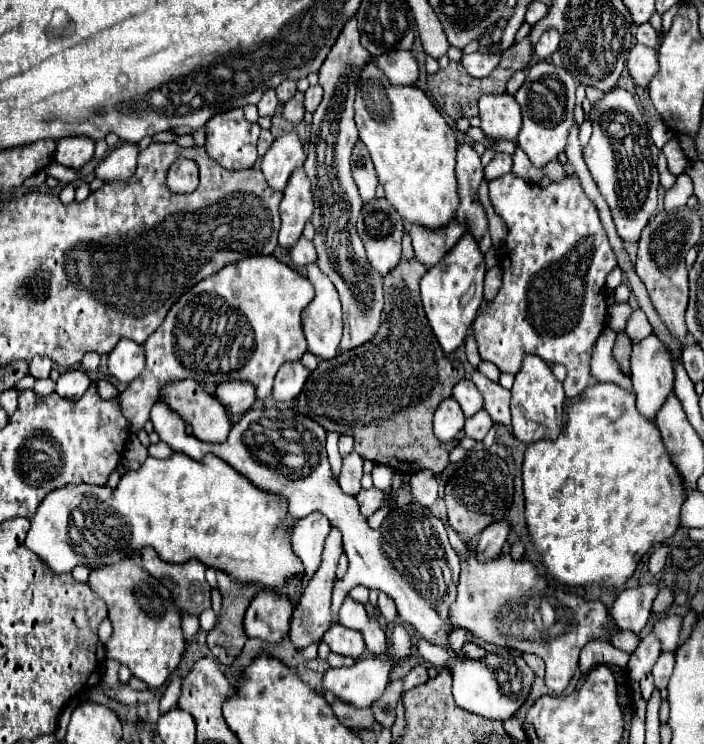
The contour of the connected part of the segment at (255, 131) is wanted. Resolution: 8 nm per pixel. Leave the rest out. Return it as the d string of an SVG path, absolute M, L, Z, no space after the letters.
M243 109L219 113L205 125L205 149L225 169L249 169L257 159L261 127L243 117Z

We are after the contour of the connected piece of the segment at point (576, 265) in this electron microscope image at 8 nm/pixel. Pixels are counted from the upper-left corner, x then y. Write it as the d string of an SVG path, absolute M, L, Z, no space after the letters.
M507 173L489 181L489 195L495 211L505 221L509 233L499 247L499 265L503 269L503 285L497 295L485 303L471 325L471 335L477 341L477 349L483 361L499 367L501 373L517 373L521 357L525 353L537 353L549 365L565 365L567 379L565 395L577 397L589 383L593 383L589 363L597 337L607 325L607 299L605 299L605 275L617 265L615 253L609 245L607 233L601 225L595 203L585 195L577 173L551 183L547 189L537 183L529 183L515 173Z

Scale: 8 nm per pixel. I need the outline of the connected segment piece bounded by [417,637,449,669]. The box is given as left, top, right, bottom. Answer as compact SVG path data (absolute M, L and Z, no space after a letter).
M417 637L417 651L419 651L419 655L421 655L427 663L435 665L437 669L449 665L449 655L447 655L447 651L437 649L433 643L425 641L423 637Z

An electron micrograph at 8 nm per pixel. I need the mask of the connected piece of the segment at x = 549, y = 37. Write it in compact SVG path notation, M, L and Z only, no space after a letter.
M551 27L551 29L543 31L539 43L535 45L535 53L537 53L541 59L547 59L547 57L551 57L551 55L557 51L557 47L559 47L559 33Z

